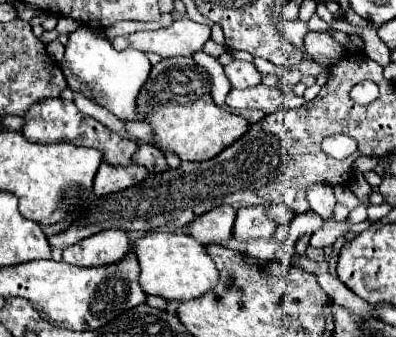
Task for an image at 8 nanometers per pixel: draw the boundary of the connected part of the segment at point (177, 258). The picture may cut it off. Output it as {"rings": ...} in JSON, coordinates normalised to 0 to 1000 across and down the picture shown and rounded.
{"rings":[[[374,691],[338,721],[338,745],[354,780],[354,846],[369,875],[399,875],[424,893],[500,887],[551,840],[551,798],[515,727],[490,715],[470,691]]]}

